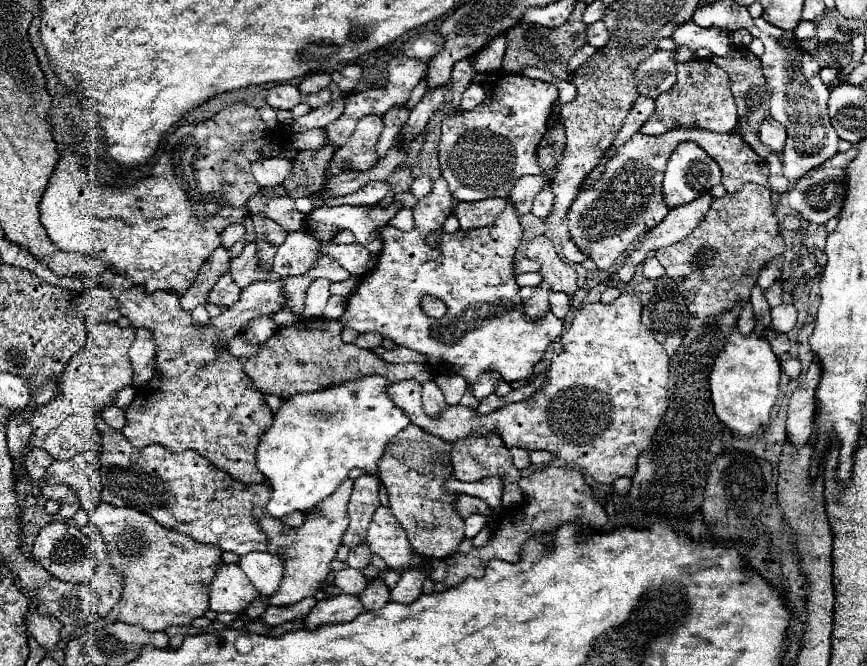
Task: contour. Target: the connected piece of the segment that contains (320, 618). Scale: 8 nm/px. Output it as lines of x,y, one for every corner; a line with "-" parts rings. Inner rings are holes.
339,594
335,598
327,598
317,602
315,608
303,618
307,630
315,630
325,624
337,624
337,622
351,622
357,614
363,612
363,604
357,596
351,594

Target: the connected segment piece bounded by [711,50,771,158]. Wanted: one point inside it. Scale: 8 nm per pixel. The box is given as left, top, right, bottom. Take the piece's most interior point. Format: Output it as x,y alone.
749,87

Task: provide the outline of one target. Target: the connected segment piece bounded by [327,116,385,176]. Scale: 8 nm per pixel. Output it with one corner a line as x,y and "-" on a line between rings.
365,116
359,120
353,136
349,142
335,150
333,160
327,166
327,176
339,174
339,172
363,172
367,168
373,168
373,164
379,160
377,156
377,142
383,132
383,116

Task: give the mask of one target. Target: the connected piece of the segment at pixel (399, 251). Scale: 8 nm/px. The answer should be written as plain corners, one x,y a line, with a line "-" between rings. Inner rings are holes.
440,176
434,181
433,190
423,196
417,206
413,208
415,216
415,230
413,232
399,232
399,230
381,230
383,250
379,256
379,266
361,278
357,292
349,298
347,310
339,318
343,328
355,328
359,334
377,332
383,338
393,340
397,346
405,346
409,350
421,350
427,356
427,364
433,372
455,372
461,374
469,384
477,380
487,370
497,370
503,380
509,383
524,380
531,376
533,366
543,358
547,346
563,332
565,320
557,318
555,314
547,314
545,318
533,322
523,316
523,302
517,296
519,286
515,284
513,274
513,256
519,246
521,238
521,224
519,216
507,204
501,216
495,220
493,226
479,228
479,230
459,230
455,234
443,234
439,246
431,248
423,238
429,232
441,230
445,218
451,214
453,196
447,188
445,178
-
421,296
435,296
445,302
447,314
443,318
429,318
419,302

